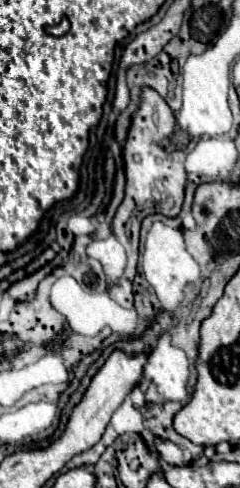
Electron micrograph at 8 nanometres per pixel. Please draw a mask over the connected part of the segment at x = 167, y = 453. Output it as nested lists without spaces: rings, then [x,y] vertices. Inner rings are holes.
[[[155,441],[155,447],[157,447],[161,459],[163,459],[167,465],[173,465],[173,467],[187,465],[183,451],[181,451],[175,443],[171,443],[171,441]]]

